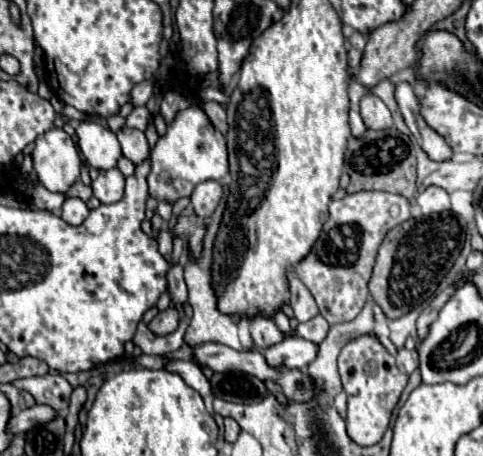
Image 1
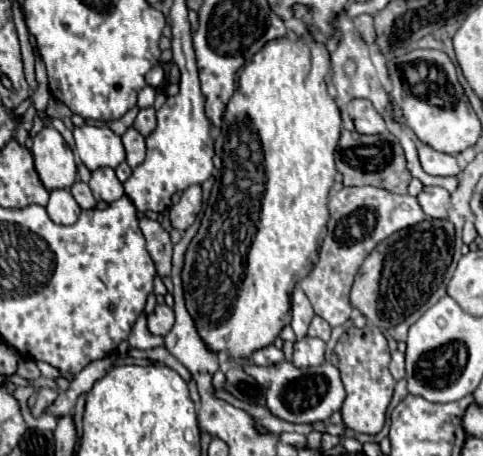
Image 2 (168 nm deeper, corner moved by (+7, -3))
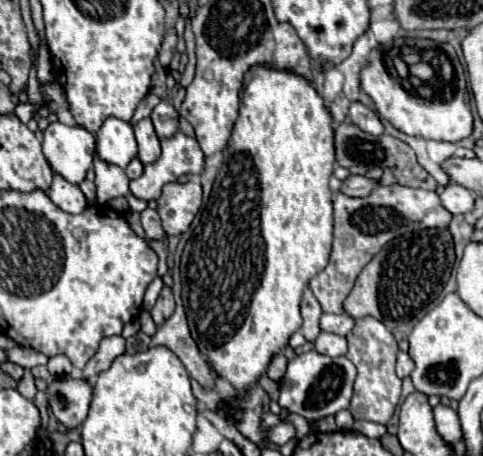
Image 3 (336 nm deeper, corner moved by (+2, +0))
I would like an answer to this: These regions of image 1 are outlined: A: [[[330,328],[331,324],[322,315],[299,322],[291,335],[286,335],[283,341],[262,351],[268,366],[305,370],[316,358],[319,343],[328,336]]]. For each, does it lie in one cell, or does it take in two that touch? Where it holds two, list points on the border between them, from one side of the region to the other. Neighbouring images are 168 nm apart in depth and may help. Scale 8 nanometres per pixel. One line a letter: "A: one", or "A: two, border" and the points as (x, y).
A: two, border (291, 334), (305, 338), (318, 344)

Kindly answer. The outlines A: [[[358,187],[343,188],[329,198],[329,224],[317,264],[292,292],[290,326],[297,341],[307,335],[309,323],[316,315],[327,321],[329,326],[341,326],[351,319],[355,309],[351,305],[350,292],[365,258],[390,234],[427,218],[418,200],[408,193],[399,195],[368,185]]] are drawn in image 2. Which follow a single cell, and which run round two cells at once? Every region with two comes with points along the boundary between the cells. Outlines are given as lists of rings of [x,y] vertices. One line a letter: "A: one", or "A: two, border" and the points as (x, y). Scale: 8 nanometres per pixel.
A: two, border (298, 284), (298, 287), (306, 295), (315, 315)

